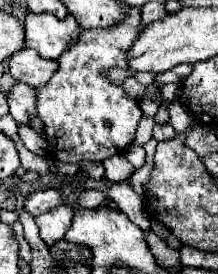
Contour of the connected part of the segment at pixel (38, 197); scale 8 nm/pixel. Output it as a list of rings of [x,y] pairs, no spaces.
[[[44,189],[44,191],[34,191],[32,195],[28,195],[22,207],[24,207],[28,213],[32,213],[34,217],[38,217],[40,213],[46,213],[46,211],[50,211],[52,207],[58,207],[58,205],[62,205],[62,203],[66,203],[66,199],[62,199],[58,191],[54,191],[54,189]]]

